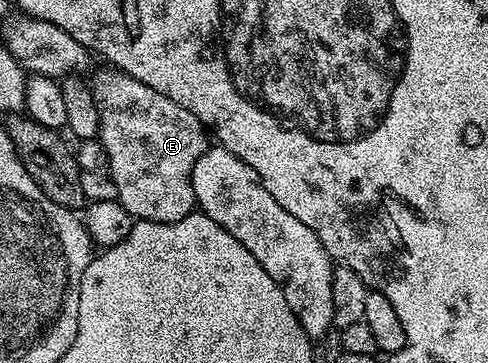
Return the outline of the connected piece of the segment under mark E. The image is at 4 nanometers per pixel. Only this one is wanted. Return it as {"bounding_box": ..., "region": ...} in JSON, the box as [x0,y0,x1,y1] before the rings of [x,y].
{"bounding_box":[90,69,210,223],"region":[[[117,69],[104,70],[108,71],[98,72],[96,80],[91,80],[90,86],[92,96],[95,97],[96,104],[98,105],[98,117],[100,118],[98,143],[104,146],[104,155],[108,158],[108,171],[112,174],[113,185],[116,186],[116,192],[114,192],[115,198],[128,210],[133,220],[146,223],[173,223],[174,221],[182,221],[182,217],[193,214],[197,210],[196,194],[194,193],[194,185],[192,184],[192,170],[198,161],[198,157],[202,157],[210,146],[209,132],[200,119],[194,117],[194,113],[190,113],[190,109],[182,109],[182,105],[178,105],[174,101],[170,101],[170,97],[158,93],[158,89],[150,89],[150,85],[142,85],[142,81],[130,77],[125,71]]]}

